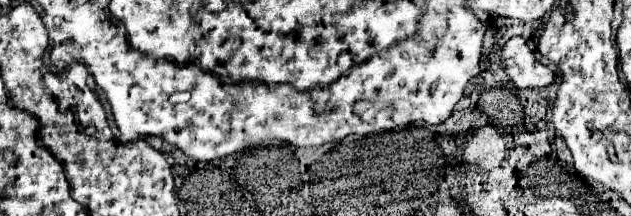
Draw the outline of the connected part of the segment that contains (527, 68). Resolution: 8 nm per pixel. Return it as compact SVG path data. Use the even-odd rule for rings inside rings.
M515 36L505 44L501 60L515 88L543 88L555 80L555 72L535 58L533 50L521 36Z

